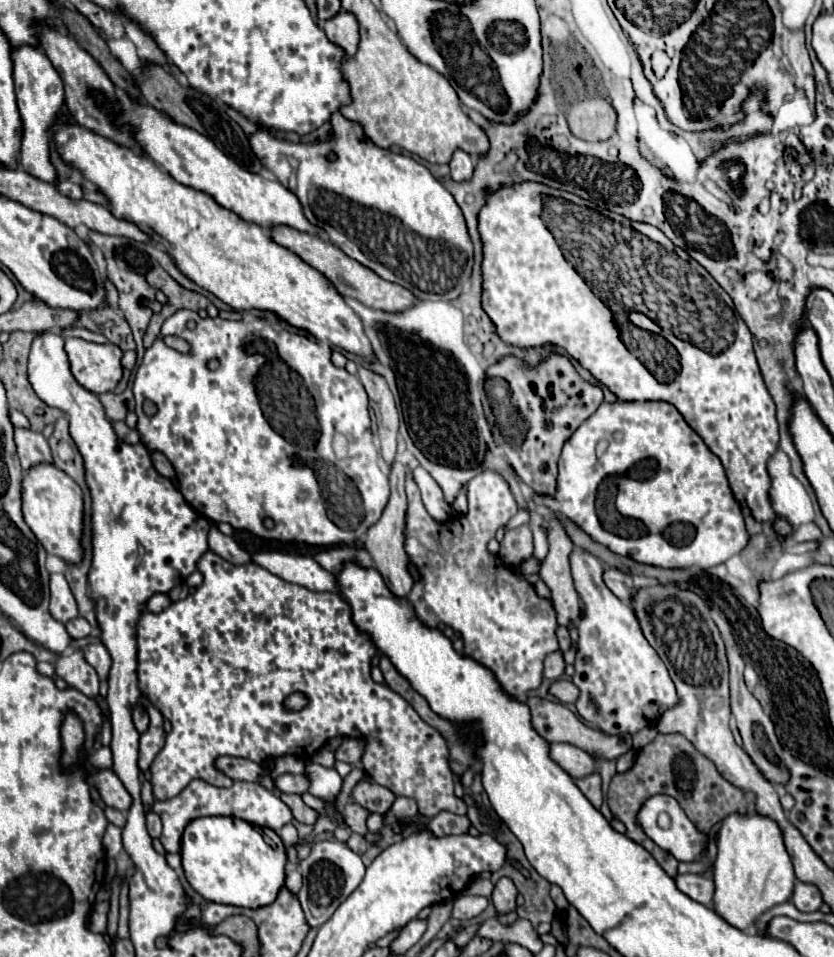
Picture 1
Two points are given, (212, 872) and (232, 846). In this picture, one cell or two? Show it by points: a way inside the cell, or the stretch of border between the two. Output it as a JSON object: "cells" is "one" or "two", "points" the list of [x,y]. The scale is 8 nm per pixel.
{"cells":"one","points":[[209,871]]}

